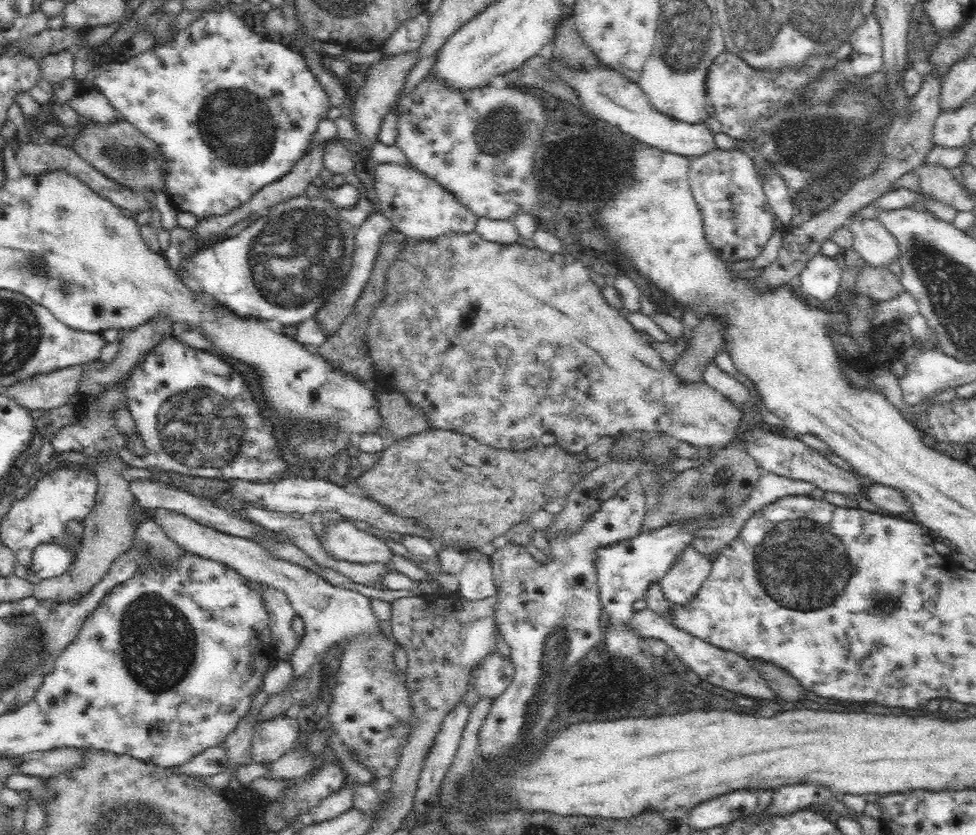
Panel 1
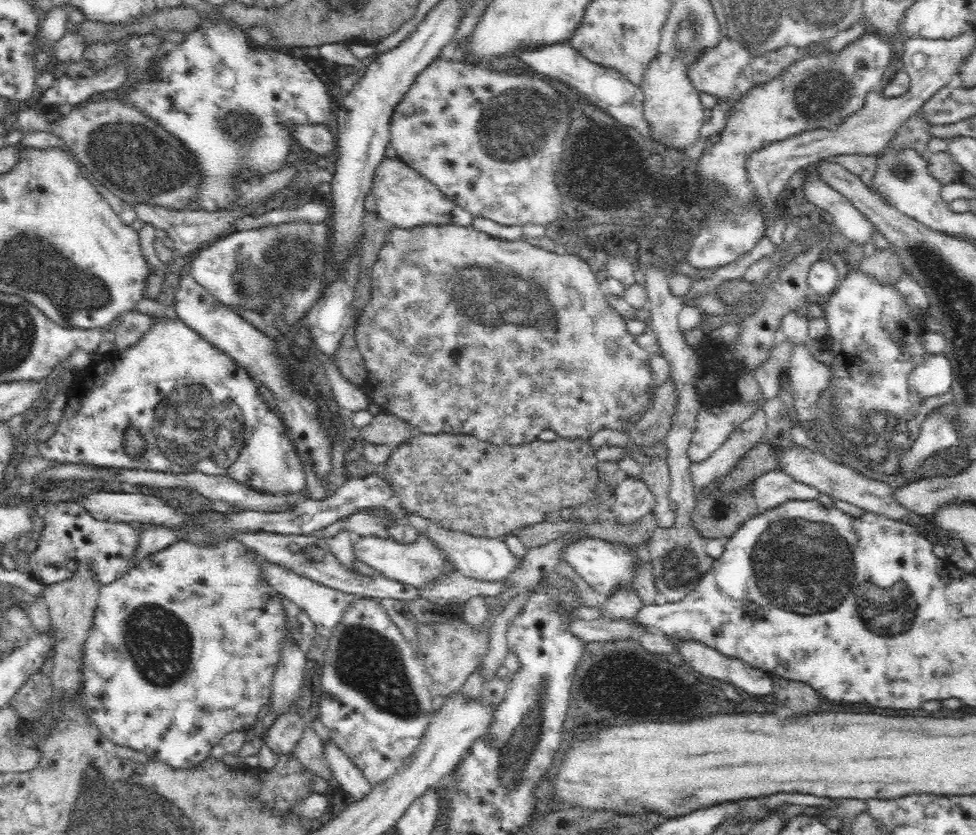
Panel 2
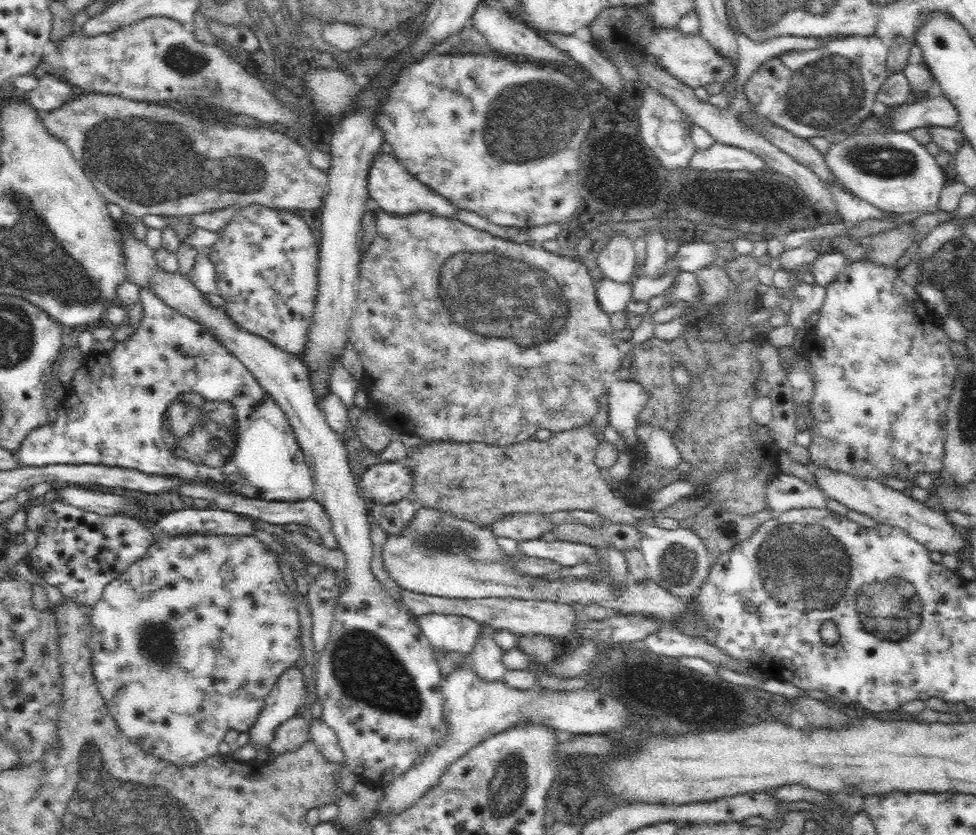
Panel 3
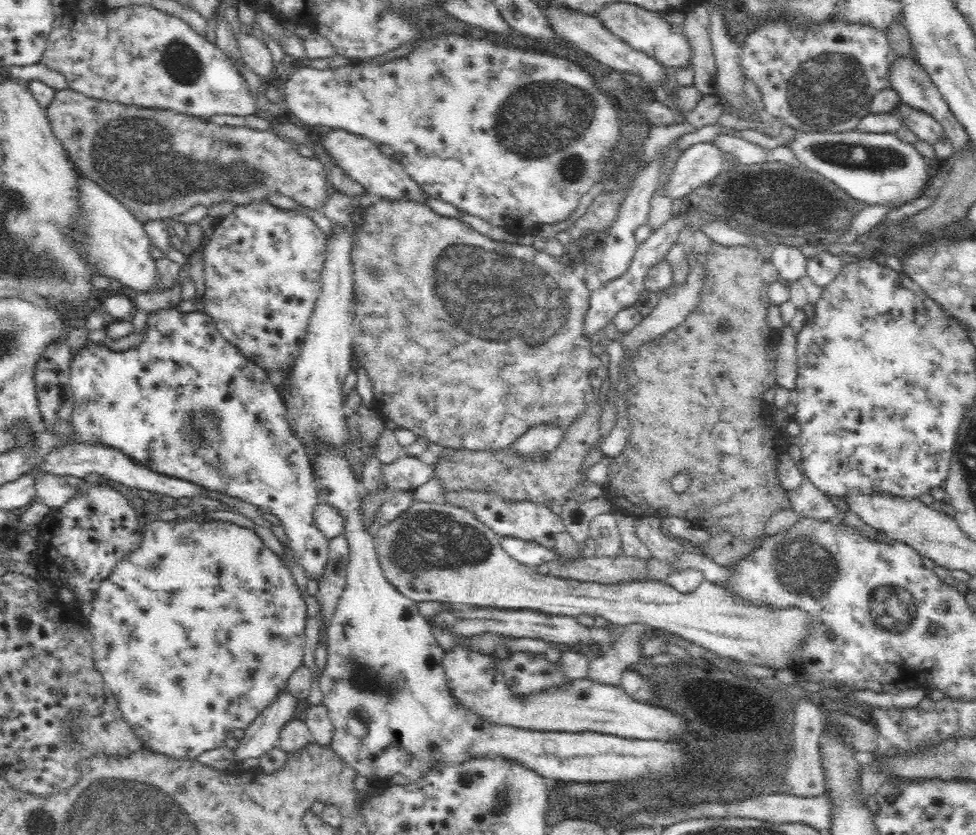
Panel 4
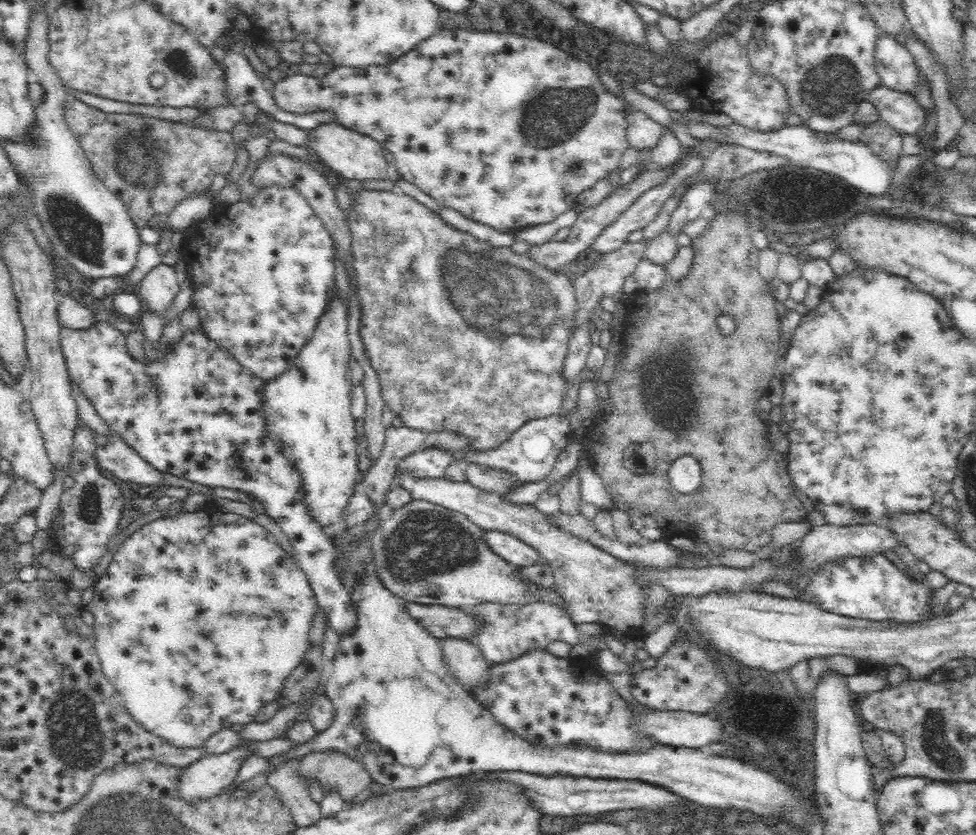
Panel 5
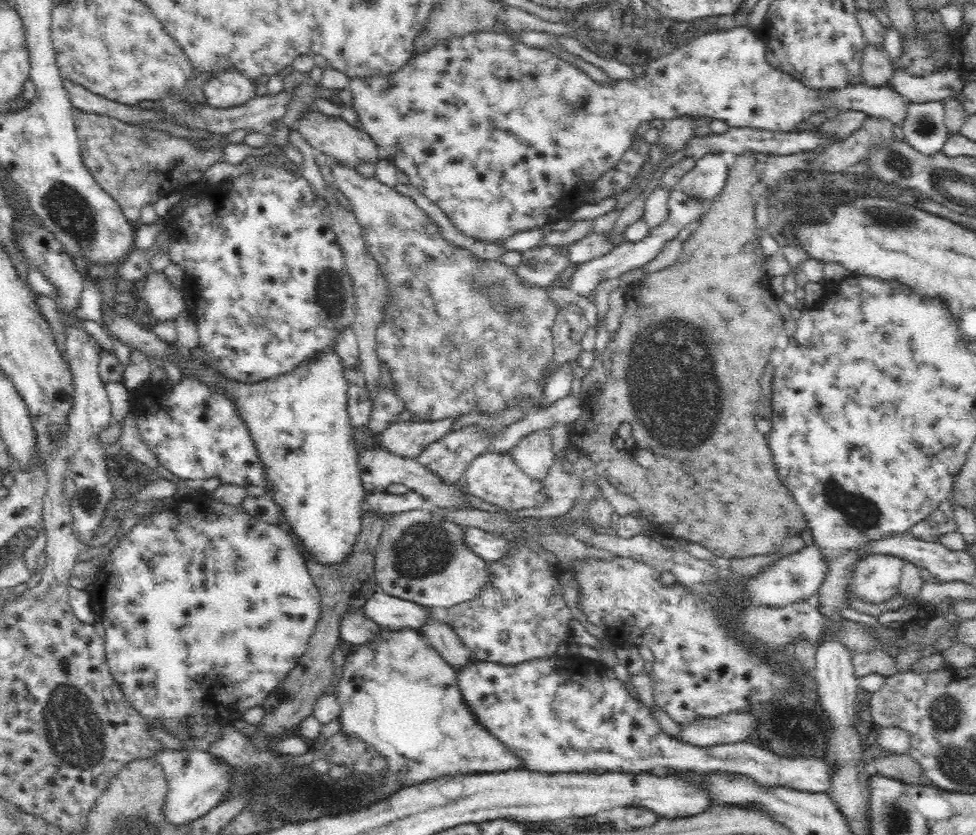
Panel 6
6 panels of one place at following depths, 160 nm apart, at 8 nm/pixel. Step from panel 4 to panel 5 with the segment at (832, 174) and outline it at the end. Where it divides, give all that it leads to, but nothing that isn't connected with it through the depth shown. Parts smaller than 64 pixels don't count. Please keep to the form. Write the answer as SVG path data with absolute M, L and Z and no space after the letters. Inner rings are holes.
M692 123L690 124L689 133L692 137L730 137L732 141L736 141L738 145L742 145L748 148L755 148L756 150L771 150L772 152L777 152L778 154L783 154L795 162L803 162L803 164L807 164L811 169L822 170L826 173L833 173L838 177L841 177L844 180L847 180L850 185L861 189L865 193L869 193L872 196L880 195L888 195L890 193L889 185L891 184L891 174L894 171L892 166L887 168L881 166L880 160L878 157L874 155L874 153L870 153L868 151L868 147L861 140L859 143L852 142L823 142L822 140L817 140L815 138L815 134L810 129L806 128L798 128L796 126L786 126L782 128L782 130L778 132L754 132L747 130L746 128L742 128L737 126L736 123L733 123L730 129L717 129L710 124L706 123Z

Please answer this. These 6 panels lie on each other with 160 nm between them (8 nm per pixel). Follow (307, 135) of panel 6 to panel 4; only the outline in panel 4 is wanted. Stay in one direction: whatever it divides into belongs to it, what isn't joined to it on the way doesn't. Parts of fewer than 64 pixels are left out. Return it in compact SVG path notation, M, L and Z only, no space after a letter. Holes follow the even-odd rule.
M343 129L328 130L322 132L320 139L316 142L319 151L326 151L332 156L334 164L342 168L345 174L362 184L367 191L373 192L380 197L391 197L392 200L408 198L410 200L422 201L422 192L414 179L396 162L393 156L386 155L375 141L368 138L348 133Z

